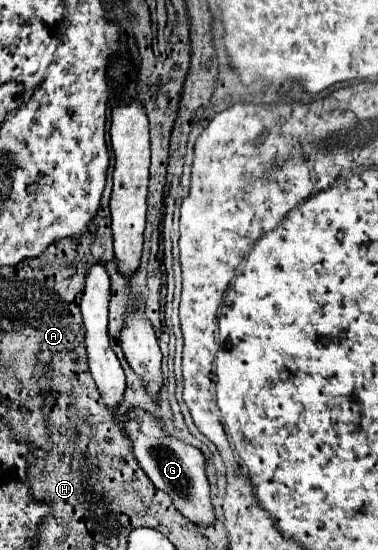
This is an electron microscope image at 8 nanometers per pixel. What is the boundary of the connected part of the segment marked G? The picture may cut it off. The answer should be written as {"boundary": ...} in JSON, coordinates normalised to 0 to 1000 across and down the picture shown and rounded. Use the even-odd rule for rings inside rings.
{"boundary":[[[384,744],[341,747],[336,765],[325,765],[325,784],[347,802],[352,827],[362,835],[368,849],[389,860],[389,867],[405,875],[405,882],[415,889],[426,889],[458,904],[458,915],[479,936],[489,936],[532,955],[553,955],[558,947],[569,947],[569,933],[563,933],[563,922],[553,911],[542,831],[521,813],[452,795],[437,784],[431,769]]]}

